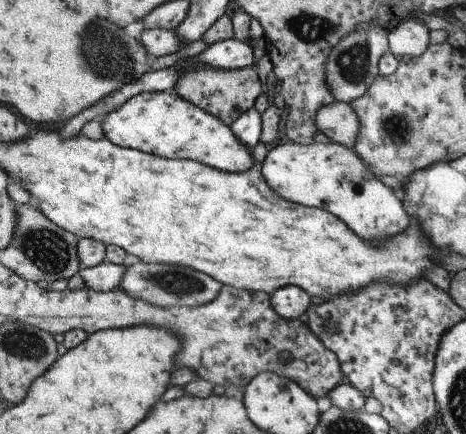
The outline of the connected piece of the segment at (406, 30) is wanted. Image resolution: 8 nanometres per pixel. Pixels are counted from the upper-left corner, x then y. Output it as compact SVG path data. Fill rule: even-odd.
M407 20L391 28L388 33L389 51L397 59L419 57L430 46L430 30L421 22Z

